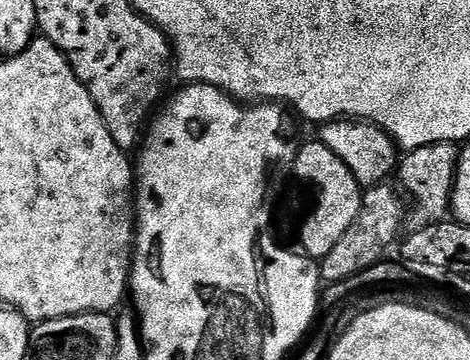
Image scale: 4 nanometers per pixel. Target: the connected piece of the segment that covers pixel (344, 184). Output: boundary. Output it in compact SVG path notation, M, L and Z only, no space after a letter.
M318 140L305 141L300 150L300 163L297 164L295 177L311 175L311 179L315 179L319 183L320 190L323 190L321 207L320 210L317 210L316 217L312 218L312 222L303 219L300 226L300 242L304 245L303 253L309 258L319 260L334 249L334 244L338 244L338 240L342 240L346 228L350 228L350 224L354 224L354 216L358 216L360 211L362 187L358 184L358 180L354 180L350 168L346 168L346 164L342 164L342 160L338 160L338 156L334 156L334 152L330 152L330 148L326 148L326 144L322 144Z

